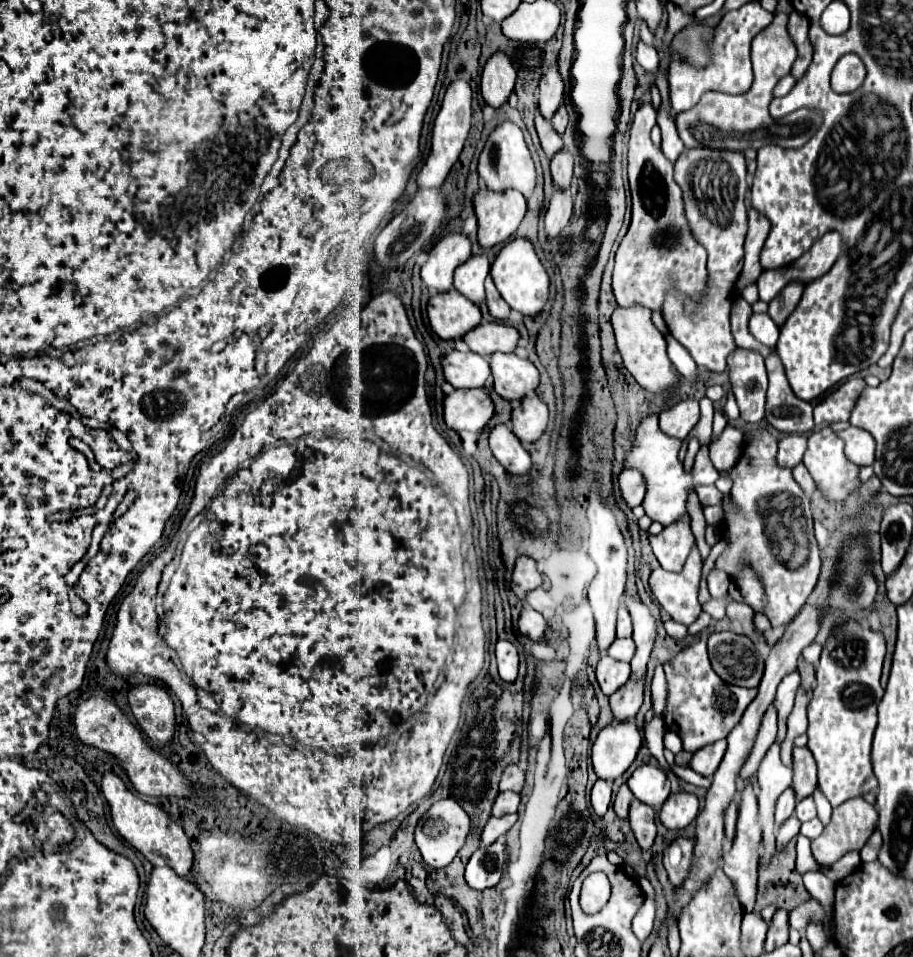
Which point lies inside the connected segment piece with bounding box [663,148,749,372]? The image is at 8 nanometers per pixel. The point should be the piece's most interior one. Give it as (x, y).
(714, 182)

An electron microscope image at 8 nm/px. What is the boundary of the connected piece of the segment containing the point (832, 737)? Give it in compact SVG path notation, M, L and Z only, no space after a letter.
M847 620L837 628L823 644L817 688L807 706L807 748L817 760L819 790L833 808L847 798L877 788L877 778L871 768L871 740L877 726L877 706L883 698L879 678L885 658L885 638L881 632L873 632L865 622L855 620Z

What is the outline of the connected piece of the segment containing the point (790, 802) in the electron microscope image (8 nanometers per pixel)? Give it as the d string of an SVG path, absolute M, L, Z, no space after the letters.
M787 788L787 790L779 796L779 800L777 800L777 808L775 808L775 824L777 824L777 826L779 826L781 822L785 822L785 820L793 814L795 804L797 804L795 792L793 792L793 788Z

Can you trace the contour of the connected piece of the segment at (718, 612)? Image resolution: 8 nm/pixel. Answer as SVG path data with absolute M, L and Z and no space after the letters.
M711 598L707 604L703 604L703 610L705 610L707 614L711 614L713 620L725 618L725 602L719 602L719 600L713 600L713 598Z

